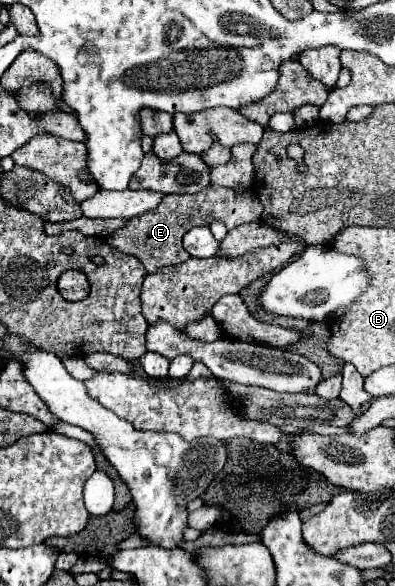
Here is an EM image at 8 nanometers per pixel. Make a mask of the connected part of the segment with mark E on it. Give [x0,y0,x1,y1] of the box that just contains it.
[106,185,262,273]

